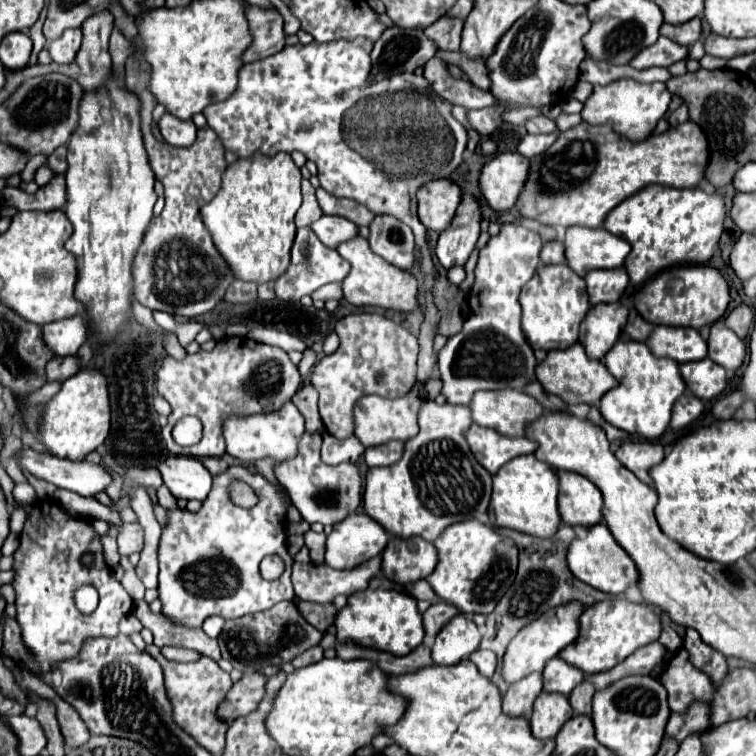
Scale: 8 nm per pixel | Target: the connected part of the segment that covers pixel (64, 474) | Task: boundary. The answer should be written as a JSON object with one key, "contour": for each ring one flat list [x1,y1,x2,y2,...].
{"contour":[[31,448,21,450,19,464,33,476,81,496,95,496,99,492,105,492,113,482,111,472,107,472,101,464,93,464,87,460,71,462,49,454,39,454]]}

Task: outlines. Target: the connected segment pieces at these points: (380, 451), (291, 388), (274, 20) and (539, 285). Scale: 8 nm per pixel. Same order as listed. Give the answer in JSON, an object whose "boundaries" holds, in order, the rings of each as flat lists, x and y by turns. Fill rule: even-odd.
{"boundaries":[[[387,442,381,446,373,446,365,450,367,466,391,466,403,456,403,442]],[[225,336,211,352,201,350,197,354,187,354,183,362,167,356,157,374,157,392,173,408,169,424,163,428,163,440,167,444,167,450,177,456,195,458,223,456,225,440,221,434,221,422,225,416,275,412,291,400,291,396,297,392,299,382,301,376,297,372,297,366,289,360,289,354,285,350,269,344,259,344,249,338],[183,416,195,416,203,424,201,442,189,448,179,446,171,436,175,420,181,420]],[[249,6,247,20,249,20,249,30,253,34,253,44,243,54,243,62,261,60,283,50,285,46,283,18,277,10]],[[567,264,539,266,535,276,523,286,519,302,523,306,523,332,533,350,573,346,579,338,579,324,591,308,585,280,577,276]]]}

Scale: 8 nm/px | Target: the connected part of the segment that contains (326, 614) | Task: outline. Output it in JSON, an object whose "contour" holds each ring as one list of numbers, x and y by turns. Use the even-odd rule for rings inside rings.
{"contour":[[299,602,299,604,297,604,297,608,299,608,301,616,303,616,311,626,315,626,315,628,317,628,317,630,321,630,321,632,325,632,325,630,333,624,335,614,337,614,337,608,335,608,335,604,333,604,333,602,329,602,329,604]]}

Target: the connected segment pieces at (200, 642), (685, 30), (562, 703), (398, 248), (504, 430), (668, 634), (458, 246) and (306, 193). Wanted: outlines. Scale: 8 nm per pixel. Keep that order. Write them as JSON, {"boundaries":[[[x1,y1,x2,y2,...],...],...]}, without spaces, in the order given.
{"boundaries":[[[137,600,133,606,133,614,139,618,139,622,149,628,155,636,155,644,159,648,163,646,179,646,179,648,193,648,201,652,203,656,209,656,213,660,219,660,219,646,215,638,209,638,203,630,189,630,173,620,165,618,163,614,153,614,149,610,149,604,145,600]],[[693,18,685,24,677,24,677,26,671,26,671,24,663,24,659,28,659,34,665,36,665,38,671,38,673,42,677,44,683,44,683,46,691,46,699,40,701,36,701,18]],[[541,692,535,700,533,714,531,714,531,730,533,736,539,740,555,738,561,726,573,716,569,698,561,694,545,694]],[[377,216,371,226,369,244,375,254,385,258,389,264,411,270,417,264,417,248,413,242,413,232,407,224,391,216]],[[513,388,477,392,469,408,473,422,509,438,525,436,527,422,535,422,535,418,543,414,543,406,535,398]],[[663,626,663,632,661,632,661,636,659,636,659,642,667,648,667,650,679,650,681,648,681,644,683,644,683,640,679,638,679,634,675,632,675,630,671,630,669,626]],[[465,192,461,196,459,210,455,218,451,220,451,226,439,234,437,240,437,258,443,268,451,266,463,266,469,258,469,254,475,248,475,242,479,238,479,224,481,224,481,206,479,200]],[[302,179,301,191,303,201,301,208,295,214,295,224,297,224,297,228,309,228,315,220,319,220,323,216,323,212,315,200,315,188,311,186,308,179]]]}

